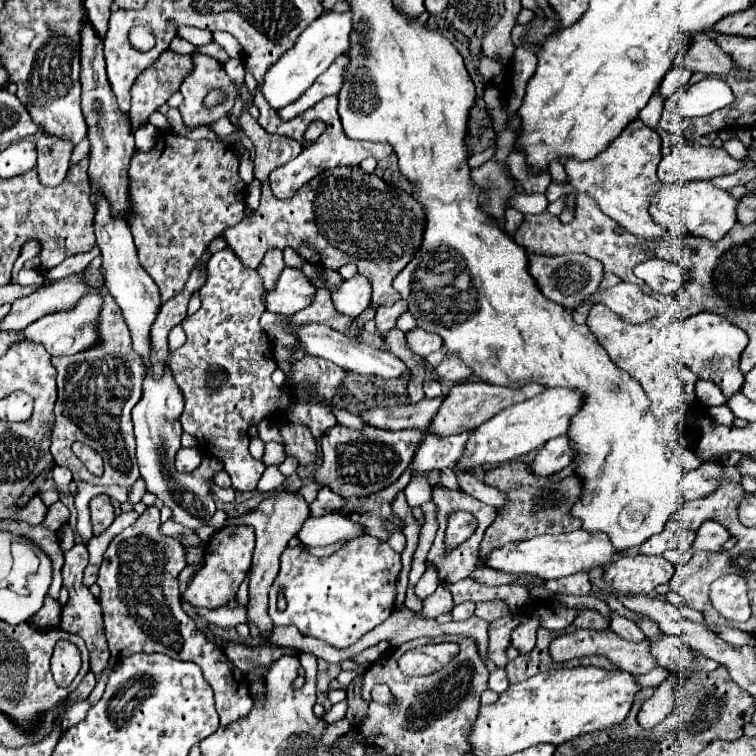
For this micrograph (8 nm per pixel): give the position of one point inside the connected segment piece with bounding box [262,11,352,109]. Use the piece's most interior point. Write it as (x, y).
(328, 37)

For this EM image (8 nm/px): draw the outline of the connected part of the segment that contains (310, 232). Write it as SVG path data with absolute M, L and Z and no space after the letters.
M248 111L240 115L238 123L256 149L254 175L262 181L262 199L252 217L242 219L238 225L222 233L226 245L252 269L258 267L270 247L292 247L308 263L328 269L340 269L346 263L356 263L358 273L372 283L372 301L376 305L394 305L400 295L392 287L392 281L410 263L422 243L424 213L420 203L412 195L386 185L374 173L364 173L360 167L334 167L322 171L302 185L292 199L278 201L270 193L268 175L276 169L272 141L282 137L266 133L266 129L262 129Z

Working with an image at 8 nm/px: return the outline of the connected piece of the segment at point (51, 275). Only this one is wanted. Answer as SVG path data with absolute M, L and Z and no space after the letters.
M94 247L92 251L88 251L88 253L80 253L73 256L70 256L64 260L64 263L60 263L54 271L50 269L48 273L46 273L46 279L56 279L56 275L70 275L70 273L76 273L76 271L80 271L82 267L86 267L94 257L98 257L100 253L98 253L98 249Z

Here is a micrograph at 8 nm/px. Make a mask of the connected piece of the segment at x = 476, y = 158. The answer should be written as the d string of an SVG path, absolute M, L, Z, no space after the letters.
M491 145L486 150L484 150L481 153L474 154L468 161L468 165L470 165L471 169L475 169L480 167L482 163L485 163L486 161L490 160L491 157L495 154L497 150L497 145Z

